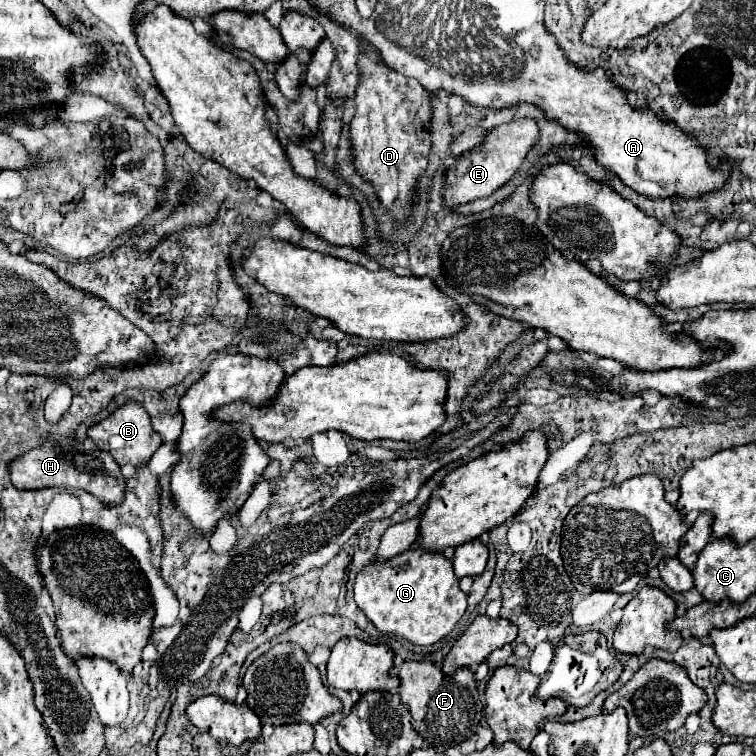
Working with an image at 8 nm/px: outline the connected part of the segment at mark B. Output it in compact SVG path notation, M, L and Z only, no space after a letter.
M126 400L120 408L116 408L108 418L96 422L94 426L88 428L88 436L94 440L94 444L100 450L106 450L114 456L114 460L122 466L122 464L132 464L132 466L140 466L140 464L148 464L148 460L152 458L152 454L160 448L162 438L160 434L154 432L150 418L146 414L146 410L136 402L136 400Z

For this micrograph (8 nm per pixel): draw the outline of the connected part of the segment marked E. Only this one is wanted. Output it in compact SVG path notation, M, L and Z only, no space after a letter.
M530 118L512 120L508 124L500 124L492 128L480 144L472 150L464 152L452 166L446 166L446 184L442 190L442 200L448 208L456 208L476 198L486 198L500 186L504 186L512 174L520 168L526 154L538 140L538 126Z

